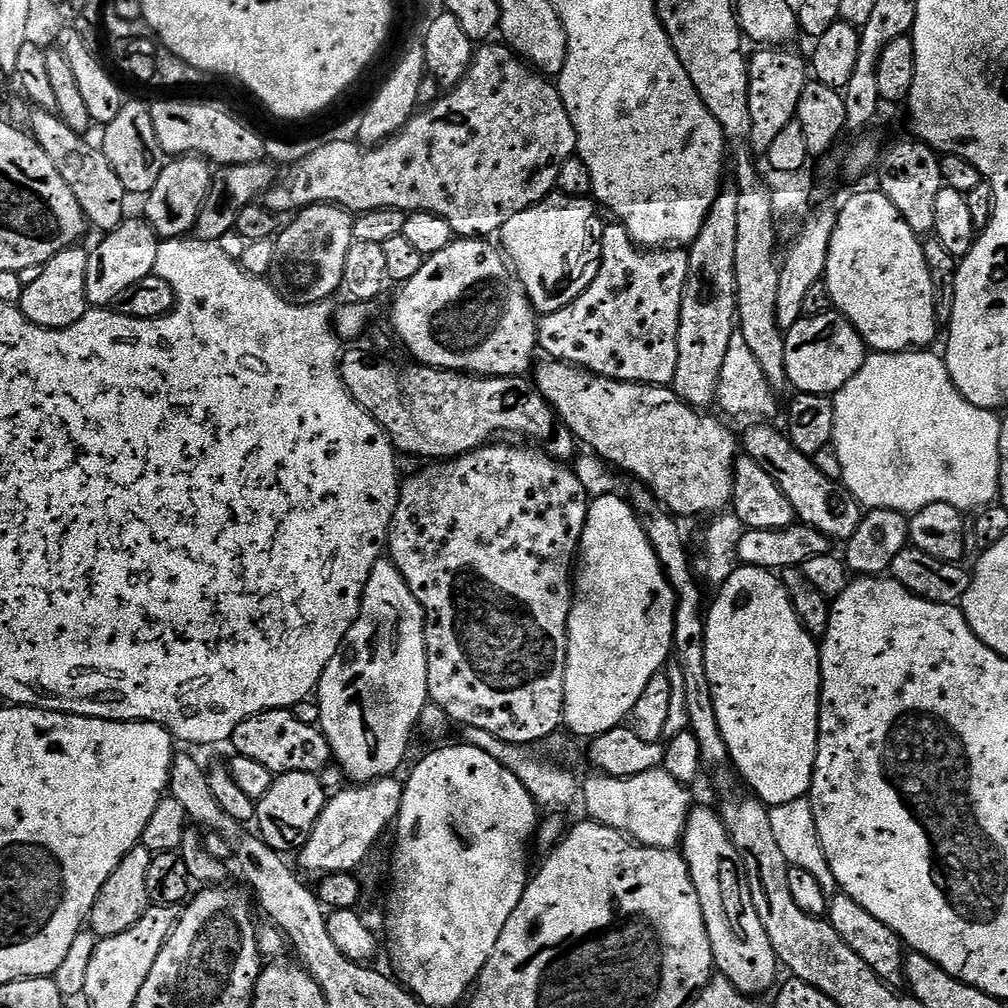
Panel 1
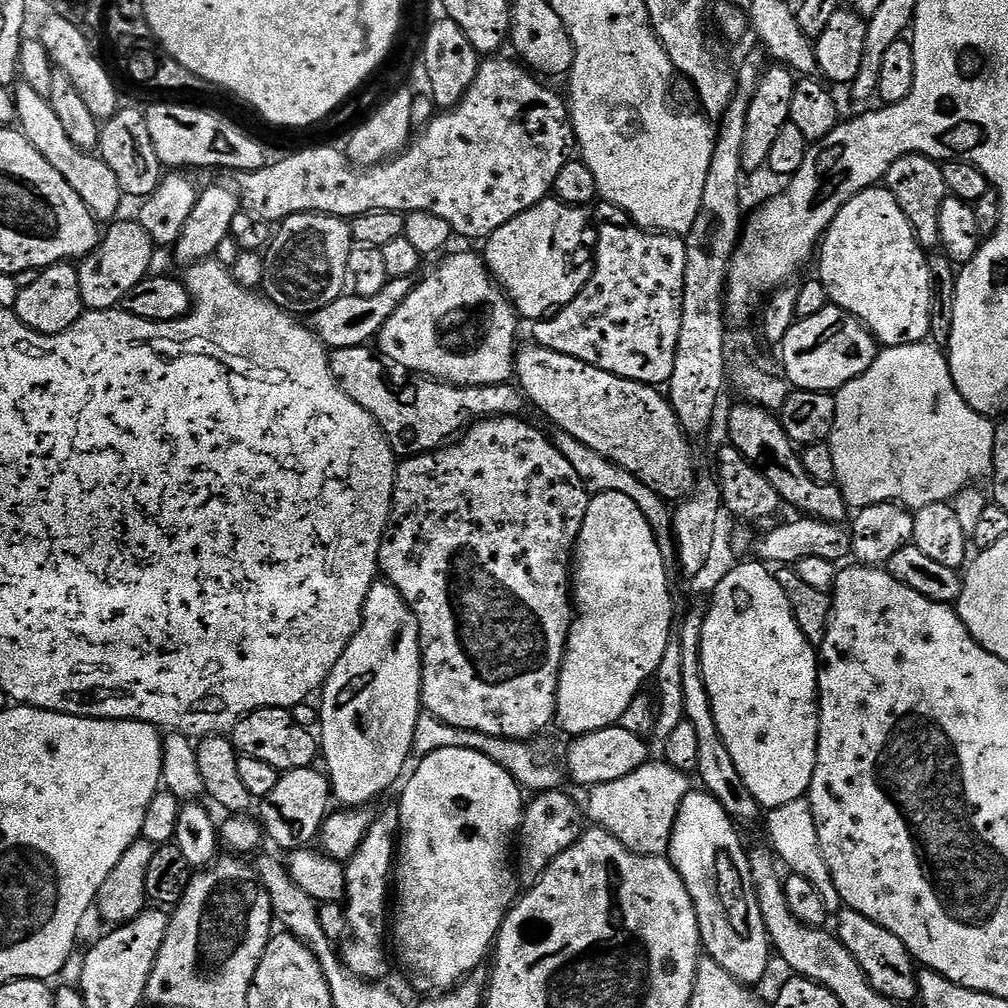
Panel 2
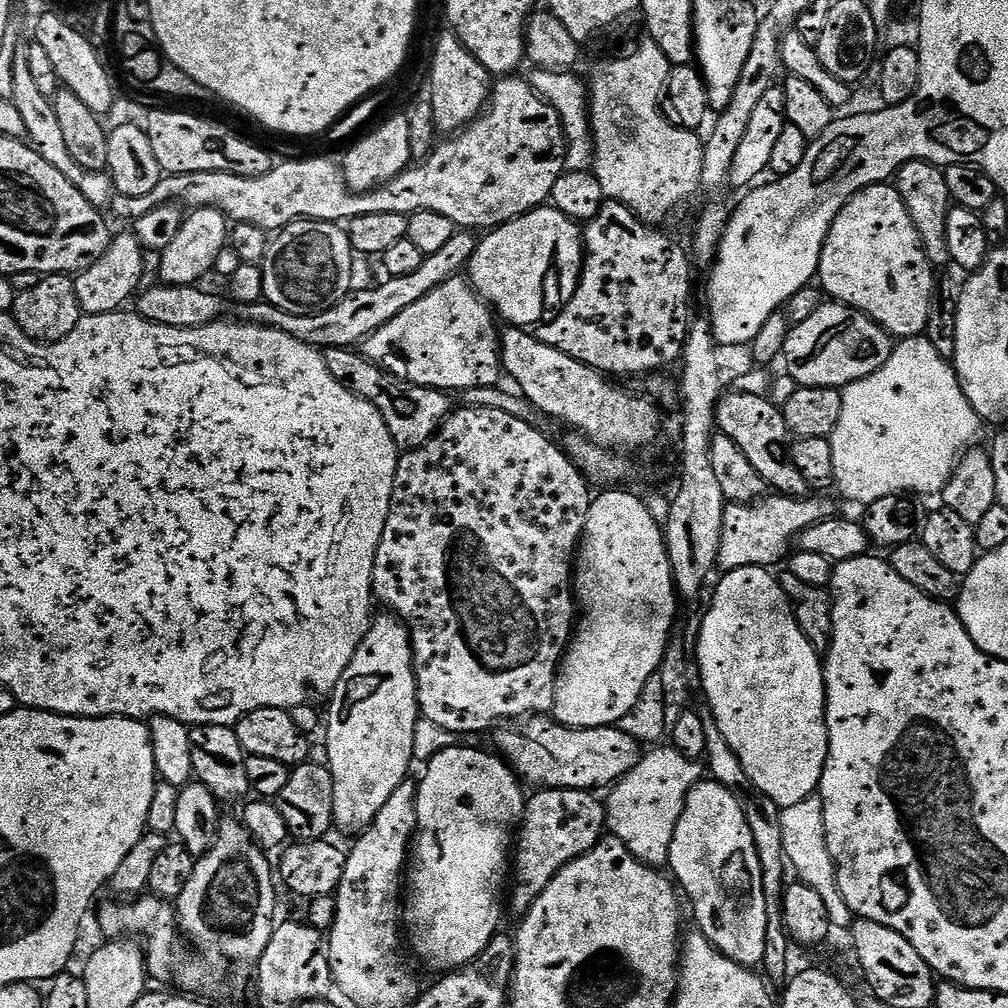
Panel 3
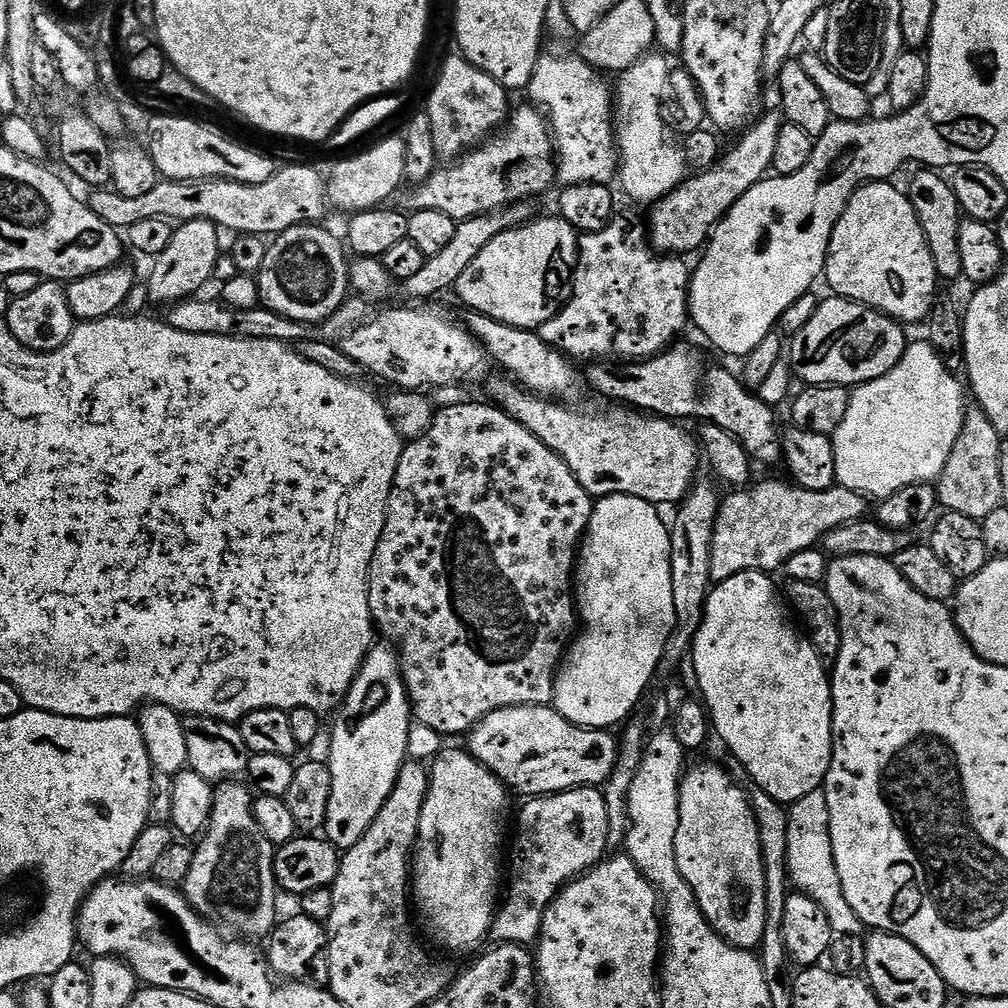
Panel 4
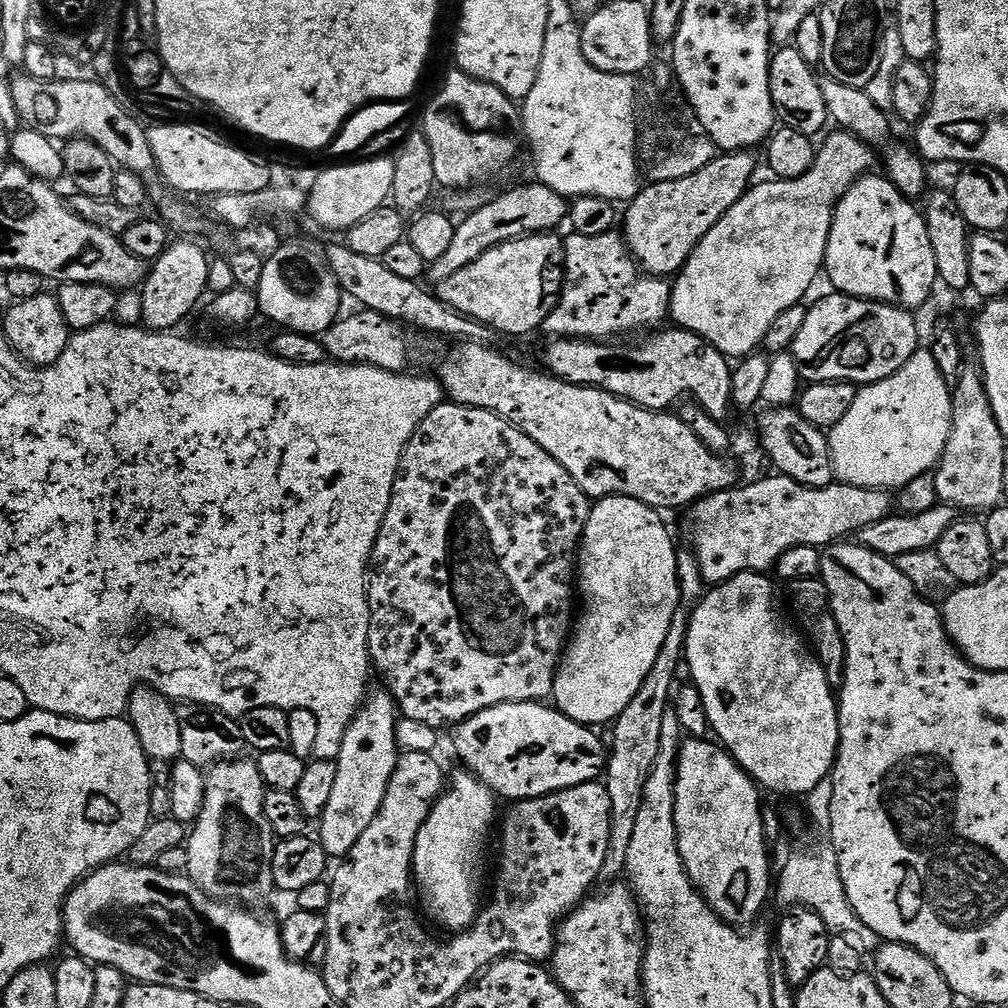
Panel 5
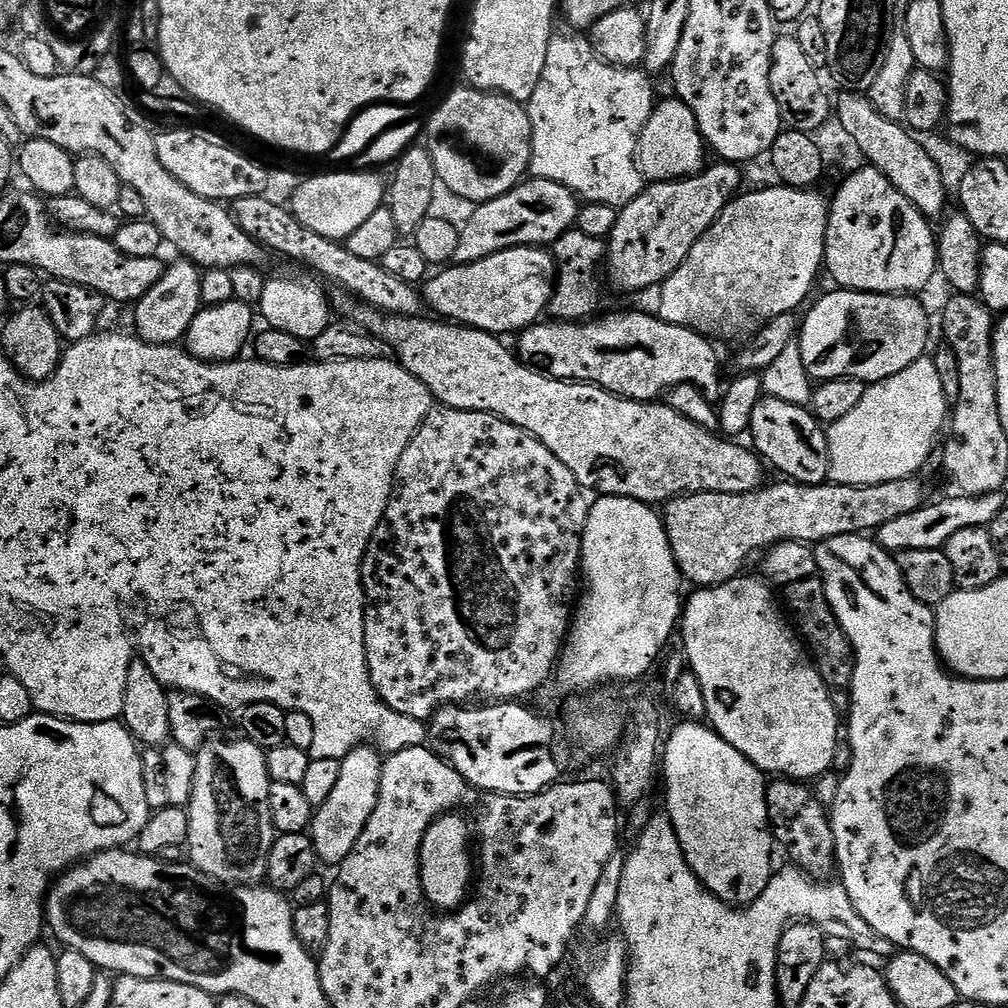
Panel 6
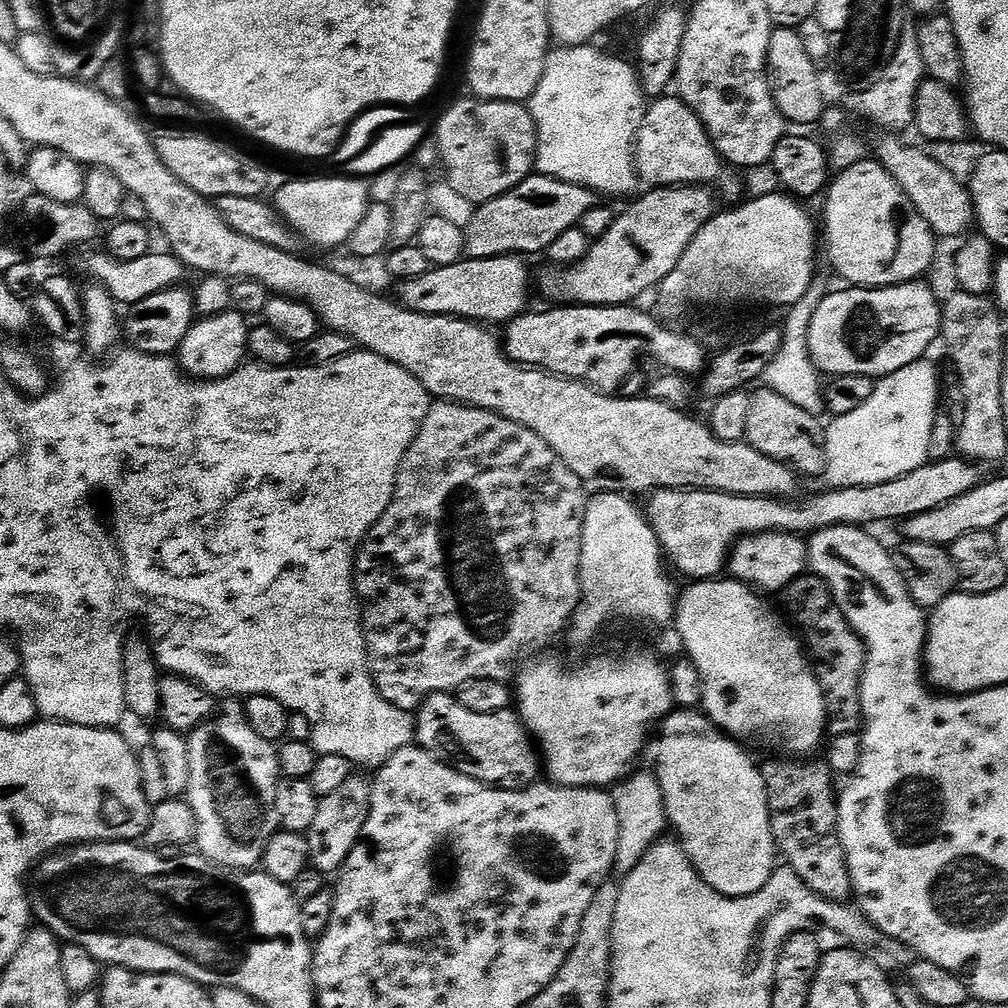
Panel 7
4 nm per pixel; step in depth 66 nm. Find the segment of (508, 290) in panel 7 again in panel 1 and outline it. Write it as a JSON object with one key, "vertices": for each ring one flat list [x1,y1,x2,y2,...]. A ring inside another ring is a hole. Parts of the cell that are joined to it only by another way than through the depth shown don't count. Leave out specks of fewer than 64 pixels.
{"vertices":[[549,194,500,227,499,247,537,313,562,310,594,282,600,265,600,237,592,229,596,211,591,199]]}

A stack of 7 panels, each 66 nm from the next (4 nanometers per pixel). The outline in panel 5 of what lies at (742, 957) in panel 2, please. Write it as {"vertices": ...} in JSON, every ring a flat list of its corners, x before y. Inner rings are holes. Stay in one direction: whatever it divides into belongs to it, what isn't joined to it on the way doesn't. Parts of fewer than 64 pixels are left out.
{"vertices":[[685,739,676,760,674,790,674,822,678,834,678,850,692,884,704,901,723,918,725,924,752,926,774,888,774,868,768,861,764,835,764,813,760,804,761,789,755,780,736,763,727,750,711,739]]}

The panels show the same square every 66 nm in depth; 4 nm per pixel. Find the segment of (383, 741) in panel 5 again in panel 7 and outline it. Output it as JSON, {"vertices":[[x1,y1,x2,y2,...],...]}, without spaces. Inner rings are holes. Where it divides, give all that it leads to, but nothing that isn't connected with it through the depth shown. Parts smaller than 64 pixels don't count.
{"vertices":[[353,774,334,794,323,797,318,806,318,814,314,817,314,826,306,833,310,846,311,867,325,874,339,873,340,868,346,862,350,850,358,842,362,834,362,826,366,826,366,818,370,810,371,783,363,780,360,774]]}

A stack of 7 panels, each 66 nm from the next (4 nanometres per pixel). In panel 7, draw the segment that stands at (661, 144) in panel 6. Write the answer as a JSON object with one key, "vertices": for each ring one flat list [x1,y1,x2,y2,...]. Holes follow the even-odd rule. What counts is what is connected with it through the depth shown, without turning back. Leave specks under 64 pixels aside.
{"vertices":[[674,94,657,97,647,107,636,138,635,165,639,181,652,188,718,184,726,203,737,203,743,197,741,184,732,176,701,120]]}

